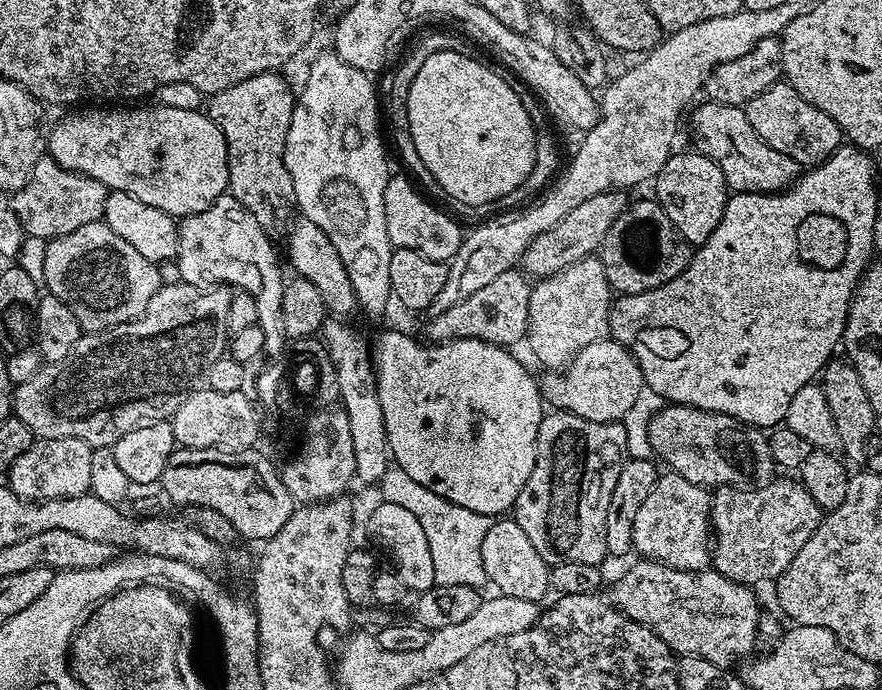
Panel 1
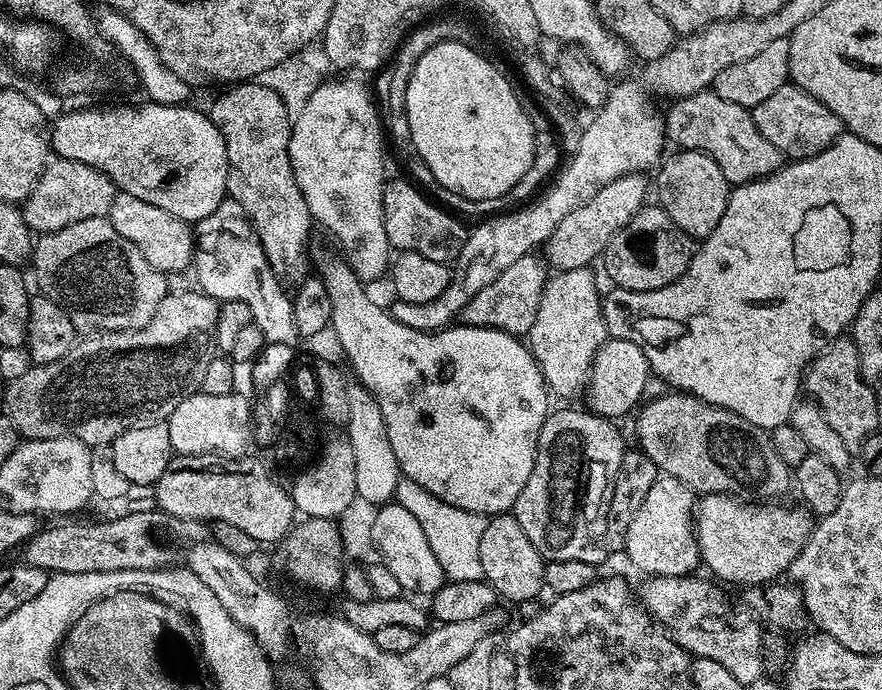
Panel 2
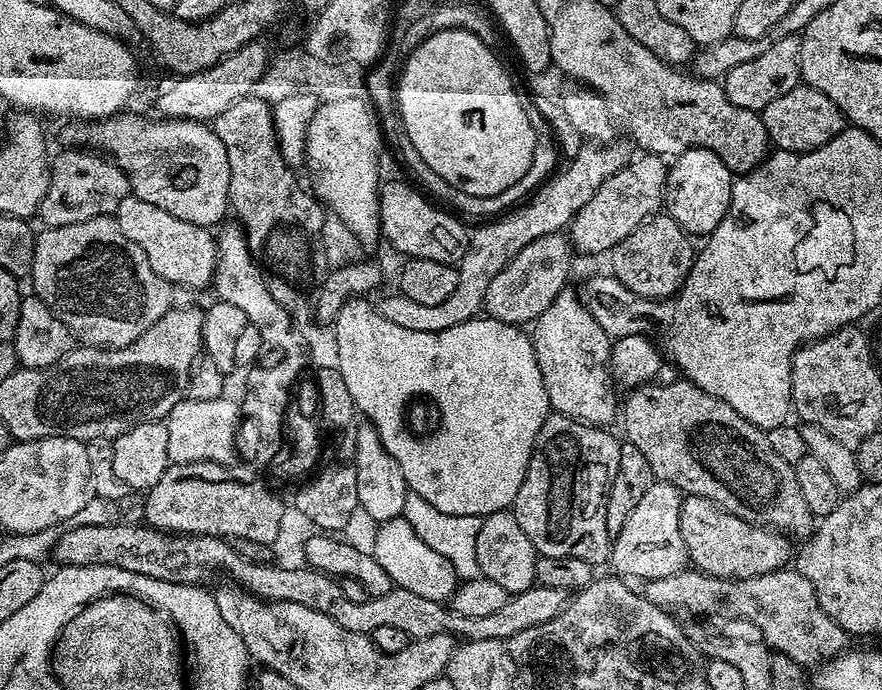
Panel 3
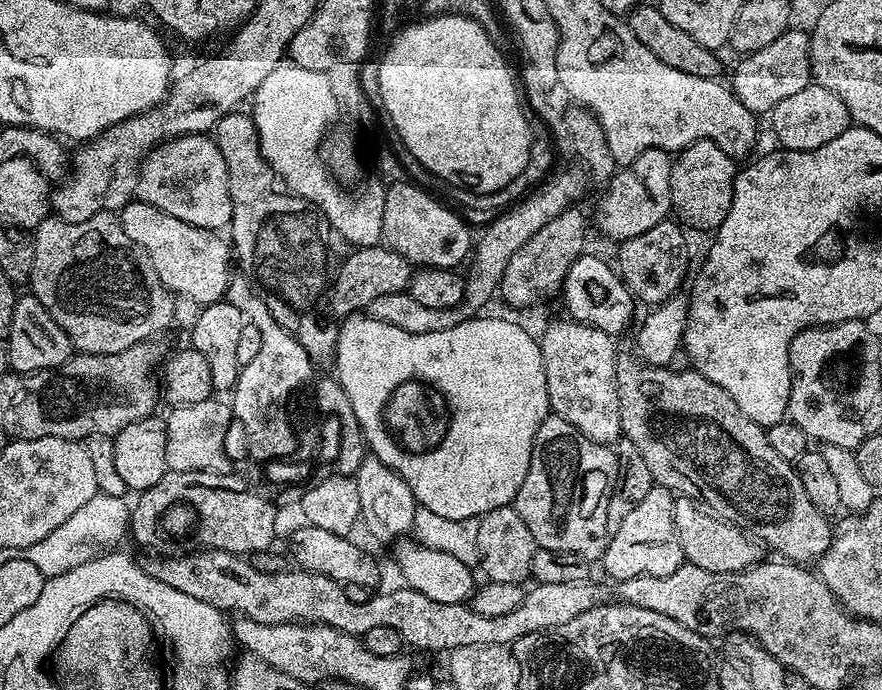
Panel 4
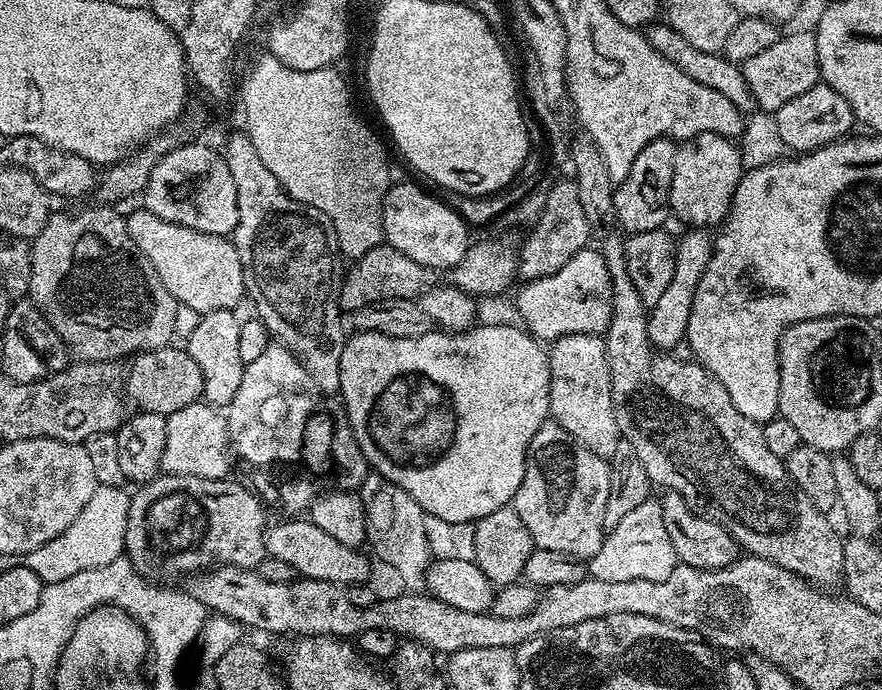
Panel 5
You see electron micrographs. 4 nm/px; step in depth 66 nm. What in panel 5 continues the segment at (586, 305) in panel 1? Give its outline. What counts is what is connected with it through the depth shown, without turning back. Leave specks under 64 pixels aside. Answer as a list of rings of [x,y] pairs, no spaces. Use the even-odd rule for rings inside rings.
[[[581,332],[566,334],[551,341],[547,354],[550,366],[548,410],[551,419],[562,425],[573,440],[586,446],[586,450],[605,458],[615,456],[622,437],[614,414],[610,366],[603,339],[599,335]]]

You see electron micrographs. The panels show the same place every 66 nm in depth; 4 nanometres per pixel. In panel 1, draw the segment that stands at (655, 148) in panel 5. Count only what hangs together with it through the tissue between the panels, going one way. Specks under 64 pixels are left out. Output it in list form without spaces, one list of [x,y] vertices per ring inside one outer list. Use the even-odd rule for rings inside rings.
[[[620,190],[594,194],[594,198],[586,198],[586,202],[574,206],[562,222],[555,224],[546,234],[538,234],[530,246],[526,246],[522,257],[522,268],[529,277],[543,278],[578,262],[582,258],[593,255],[600,243],[606,238],[606,230],[614,226],[614,218],[622,214],[626,207],[625,193]]]

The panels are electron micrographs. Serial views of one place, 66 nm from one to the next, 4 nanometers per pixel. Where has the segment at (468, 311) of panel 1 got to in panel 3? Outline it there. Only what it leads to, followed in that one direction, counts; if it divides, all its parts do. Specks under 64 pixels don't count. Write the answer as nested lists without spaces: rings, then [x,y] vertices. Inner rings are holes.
[[[564,232],[546,234],[542,238],[534,238],[530,246],[522,246],[518,254],[490,282],[486,290],[483,311],[498,322],[517,326],[531,325],[550,306],[550,302],[565,291],[568,271],[572,268],[574,249],[569,237]]]

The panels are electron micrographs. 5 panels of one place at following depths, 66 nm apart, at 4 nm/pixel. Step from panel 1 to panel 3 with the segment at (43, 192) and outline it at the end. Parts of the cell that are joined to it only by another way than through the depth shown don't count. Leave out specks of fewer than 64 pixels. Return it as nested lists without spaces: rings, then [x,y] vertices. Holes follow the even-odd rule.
[[[68,146],[51,157],[46,198],[42,198],[38,220],[44,228],[57,228],[58,226],[74,226],[74,222],[86,222],[90,218],[99,216],[112,216],[122,203],[122,198],[130,194],[128,176],[117,166],[116,161],[96,150],[85,150],[80,146]]]

